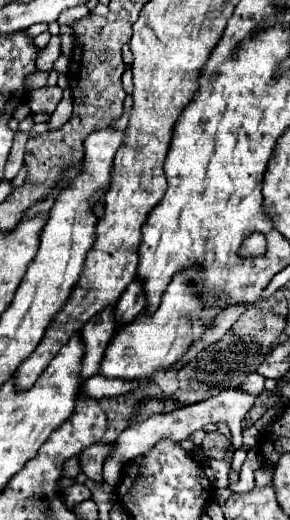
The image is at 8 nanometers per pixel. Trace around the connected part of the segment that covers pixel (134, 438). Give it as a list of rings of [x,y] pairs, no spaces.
[[[227,389],[221,391],[215,397],[209,397],[205,401],[187,405],[187,407],[179,407],[171,413],[161,413],[161,415],[153,415],[141,423],[131,425],[129,429],[125,429],[119,439],[113,443],[113,453],[111,457],[105,459],[103,463],[103,479],[105,483],[109,483],[111,487],[118,487],[123,474],[123,464],[127,461],[133,461],[139,455],[145,455],[153,449],[153,445],[161,439],[175,439],[175,441],[183,441],[187,439],[191,433],[195,433],[197,429],[203,429],[207,423],[227,423],[231,429],[231,445],[233,449],[241,447],[241,421],[245,419],[245,415],[249,413],[249,409],[255,405],[255,397],[249,393],[243,393],[239,389]]]

